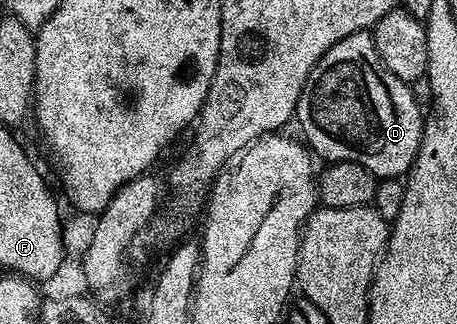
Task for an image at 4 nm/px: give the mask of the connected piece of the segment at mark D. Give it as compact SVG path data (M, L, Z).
M364 31L362 33L354 33L345 39L341 39L337 43L333 43L333 47L329 47L329 51L325 51L325 55L321 55L321 59L313 67L313 71L309 75L309 79L301 91L301 99L295 108L295 117L297 118L297 122L299 121L300 127L303 128L304 135L302 134L302 136L305 138L306 144L309 146L310 152L314 154L316 158L324 157L324 162L327 163L355 161L361 167L365 167L369 170L370 173L374 173L376 178L399 179L410 170L411 165L415 162L415 156L421 147L421 139L423 138L425 113L424 110L419 110L419 101L415 98L413 90L415 89L412 88L410 84L397 78L393 71L389 71L389 67L385 67L385 63L381 59L381 55L375 46L375 38L370 32Z

